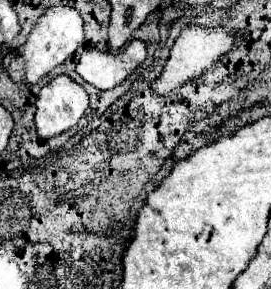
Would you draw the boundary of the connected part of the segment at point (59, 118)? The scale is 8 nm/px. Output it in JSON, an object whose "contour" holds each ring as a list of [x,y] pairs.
{"contour":[[[56,75],[40,89],[36,107],[38,133],[42,139],[50,139],[80,121],[88,109],[88,93],[68,75]]]}

